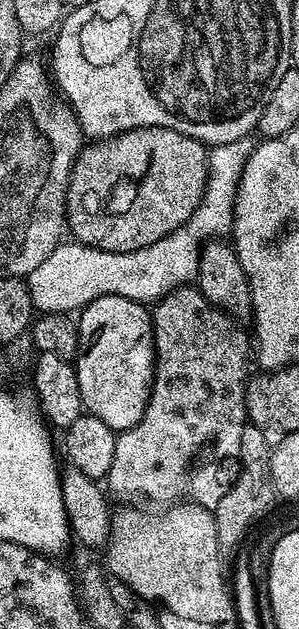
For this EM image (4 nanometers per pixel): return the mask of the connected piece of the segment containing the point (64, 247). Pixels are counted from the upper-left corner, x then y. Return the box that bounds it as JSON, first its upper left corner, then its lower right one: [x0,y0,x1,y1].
[25,136,253,314]

